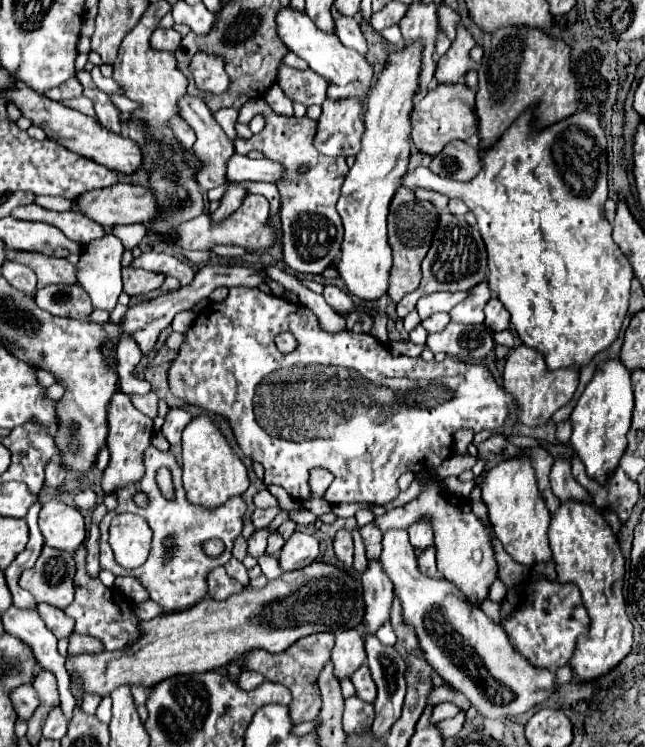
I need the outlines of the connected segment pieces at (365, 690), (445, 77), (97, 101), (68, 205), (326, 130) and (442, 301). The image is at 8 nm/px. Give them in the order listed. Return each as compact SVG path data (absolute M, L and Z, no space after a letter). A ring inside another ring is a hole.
M362 665L354 675L352 675L352 683L356 687L356 695L368 703L374 703L376 699L376 685L372 681L370 669L368 665Z
M464 27L458 29L458 37L452 43L452 47L438 59L434 79L438 83L448 83L448 85L460 83L468 71L478 67L476 61L470 57L470 49L474 45L476 41L472 39L472 35Z
M82 69L82 71L76 73L76 77L78 77L78 81L84 85L84 95L86 95L88 99L92 99L92 103L94 103L94 107L96 107L96 117L98 117L98 121L100 121L106 129L114 129L116 133L120 133L122 127L118 125L118 109L114 107L112 99L94 85L94 81L92 81L92 77L90 77L88 71Z
M36 197L36 205L44 207L44 209L52 209L52 211L72 211L76 209L76 201L68 201L64 197Z
M360 97L326 99L318 119L318 133L314 139L316 149L330 157L356 155L364 133L362 113L364 105Z
M432 293L422 297L416 303L416 311L420 315L420 319L428 319L432 313L436 311L450 311L454 305L458 305L462 299L466 297L466 293Z

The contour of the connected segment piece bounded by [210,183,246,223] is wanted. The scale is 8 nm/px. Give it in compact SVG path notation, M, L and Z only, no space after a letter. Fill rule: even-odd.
M230 183L228 193L224 195L220 207L214 213L210 213L210 221L218 223L218 221L224 221L226 217L230 217L238 209L238 205L242 203L244 195L246 195L246 191L244 191L244 187L240 183Z

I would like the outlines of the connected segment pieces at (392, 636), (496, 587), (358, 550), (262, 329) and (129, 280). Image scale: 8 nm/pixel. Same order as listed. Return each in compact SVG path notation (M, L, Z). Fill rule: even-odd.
M386 621L386 623L376 631L376 635L380 637L380 641L382 641L384 645L394 645L394 643L396 643L396 633L394 633L390 621Z
M498 578L495 579L494 583L489 590L489 599L494 602L502 602L506 595L506 589L502 581Z
M360 528L355 529L352 532L353 542L354 542L354 563L353 568L362 574L368 565L368 560L366 557L366 550L363 538L360 534Z
M232 287L226 301L210 303L198 313L170 367L168 381L176 397L228 417L242 451L266 469L266 485L280 485L290 497L302 501L310 493L308 471L312 467L332 471L334 481L326 491L330 505L384 505L392 501L400 493L398 477L404 471L430 471L450 457L452 439L458 429L498 431L516 405L514 397L496 383L484 363L462 363L456 357L446 357L442 363L406 355L394 357L386 345L368 333L352 333L348 329L328 333L320 327L318 317L302 303L278 299L252 287ZM282 331L290 331L296 337L296 351L284 355L276 349L274 337Z
M128 267L122 269L122 281L124 281L124 291L128 295L142 295L142 291L160 289L160 285L164 283L164 275Z

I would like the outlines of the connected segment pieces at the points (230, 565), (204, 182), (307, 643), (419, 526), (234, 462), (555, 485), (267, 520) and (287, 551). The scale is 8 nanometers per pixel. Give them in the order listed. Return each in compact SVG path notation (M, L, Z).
M232 557L228 563L226 563L226 571L230 573L230 577L234 577L234 579L238 579L242 585L246 585L248 583L248 573L246 573L246 567L236 559L236 557Z
M184 95L180 101L178 101L178 115L194 129L196 133L196 143L194 143L194 153L198 153L198 157L202 157L206 161L206 165L202 165L202 173L198 173L196 181L202 189L214 189L218 185L224 185L226 179L222 177L222 165L226 165L226 157L230 157L234 153L234 145L232 141L228 139L228 135L222 131L222 127L216 123L212 111L208 109L208 105L200 99L200 97L194 97L194 95Z
M318 633L318 635L308 635L302 641L294 643L290 649L286 649L286 653L266 653L266 651L256 651L256 653L248 653L244 657L246 669L248 671L258 671L262 673L266 679L274 681L274 683L282 683L292 691L292 703L290 703L290 715L294 723L302 723L302 721L314 721L320 713L320 689L318 689L318 675L324 667L324 663L330 659L330 651L334 647L334 633Z
M426 521L410 525L408 527L408 535L410 535L412 547L418 549L418 551L424 551L424 549L428 549L428 547L434 545L434 535L432 535L430 525L426 525Z
M208 415L194 417L182 433L182 479L188 501L206 507L218 507L234 495L242 495L248 489L248 471L244 463L234 455L222 431L212 423Z
M556 457L556 459L554 459L552 471L550 471L550 485L552 485L554 495L556 495L560 501L578 499L578 501L592 503L588 491L572 477L572 473L570 473L570 461L566 461L566 459L562 459L562 457Z
M274 507L274 509L254 509L254 513L252 513L252 525L254 525L256 529L268 527L278 513L280 513L278 507Z
M296 531L280 551L280 567L284 571L296 571L316 561L316 557L318 557L318 539L304 531Z

